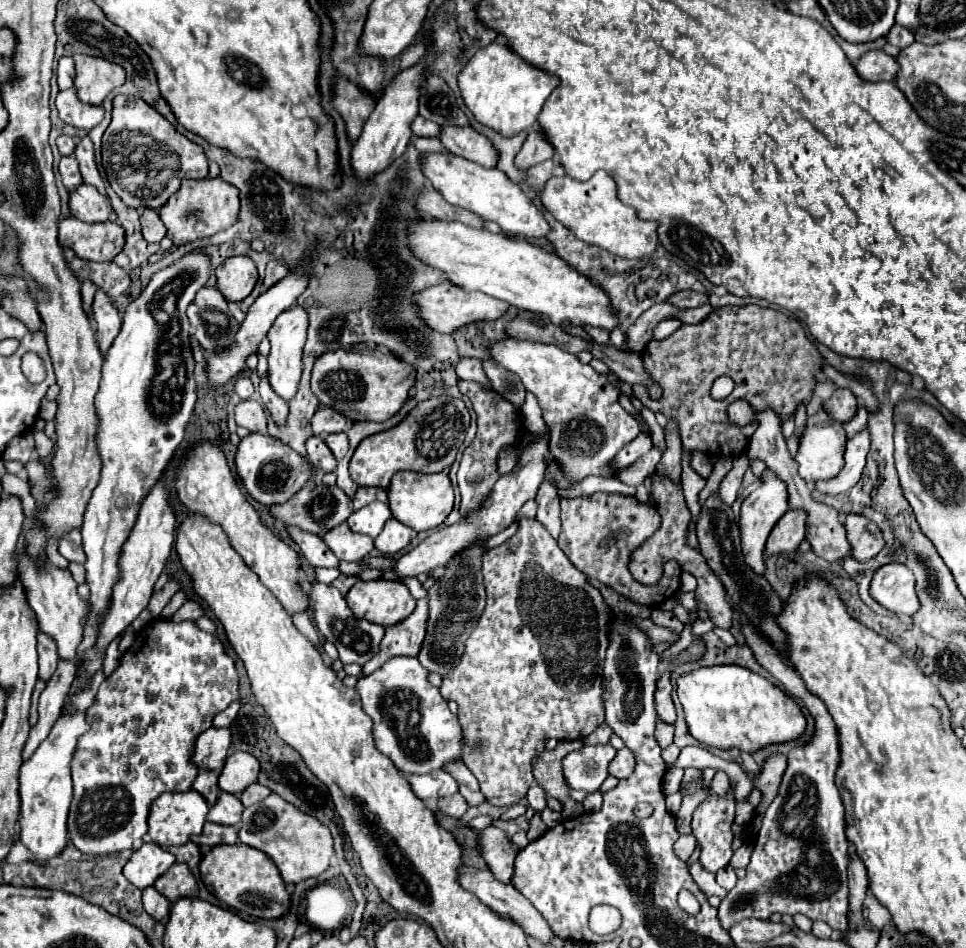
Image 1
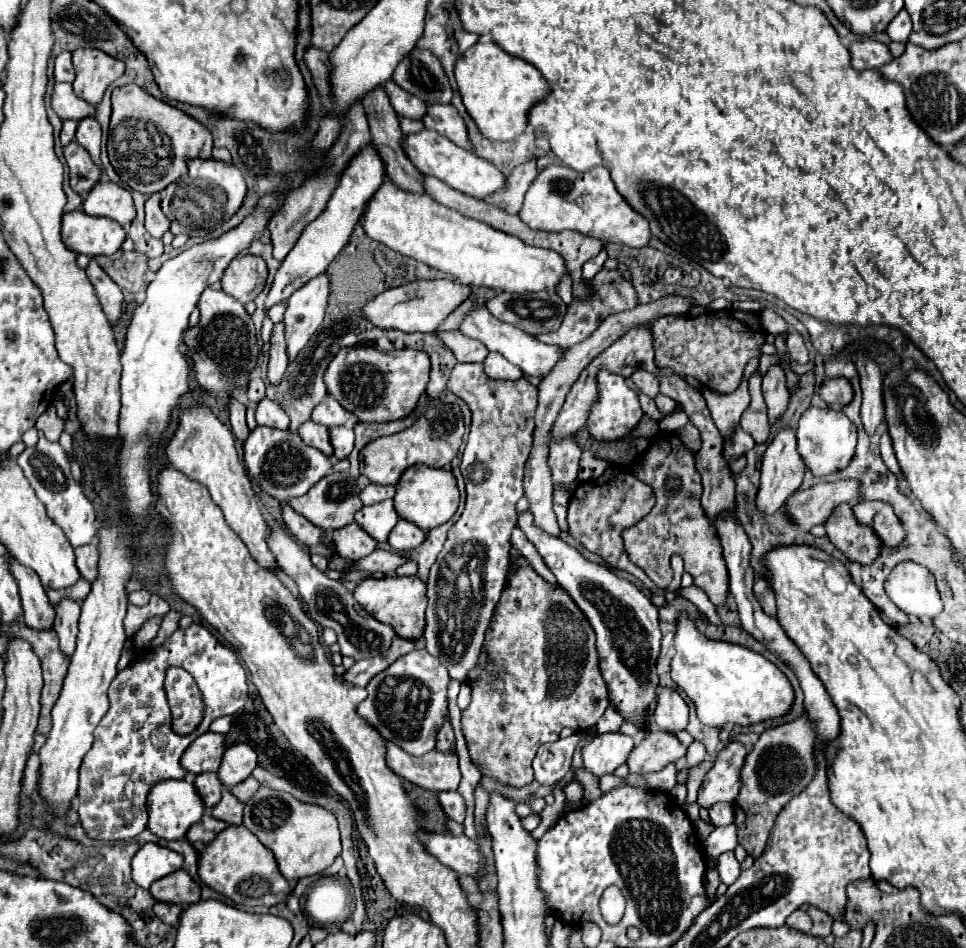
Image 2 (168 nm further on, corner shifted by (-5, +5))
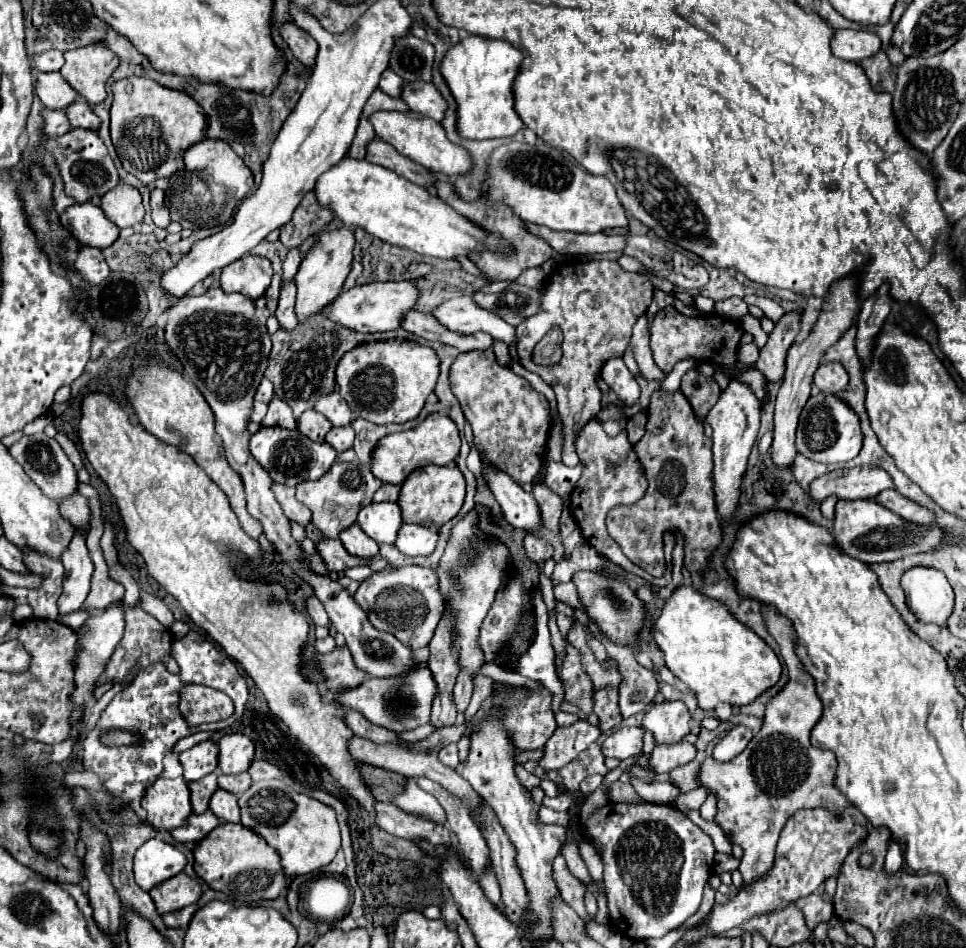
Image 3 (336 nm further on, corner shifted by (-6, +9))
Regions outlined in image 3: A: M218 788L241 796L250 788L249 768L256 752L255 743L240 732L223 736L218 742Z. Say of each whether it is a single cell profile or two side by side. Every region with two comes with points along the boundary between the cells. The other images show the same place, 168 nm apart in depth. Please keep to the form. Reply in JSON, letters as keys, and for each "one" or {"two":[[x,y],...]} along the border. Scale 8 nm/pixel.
{"A":{"two":[[247,772],[242,771],[234,774],[219,773]]}}

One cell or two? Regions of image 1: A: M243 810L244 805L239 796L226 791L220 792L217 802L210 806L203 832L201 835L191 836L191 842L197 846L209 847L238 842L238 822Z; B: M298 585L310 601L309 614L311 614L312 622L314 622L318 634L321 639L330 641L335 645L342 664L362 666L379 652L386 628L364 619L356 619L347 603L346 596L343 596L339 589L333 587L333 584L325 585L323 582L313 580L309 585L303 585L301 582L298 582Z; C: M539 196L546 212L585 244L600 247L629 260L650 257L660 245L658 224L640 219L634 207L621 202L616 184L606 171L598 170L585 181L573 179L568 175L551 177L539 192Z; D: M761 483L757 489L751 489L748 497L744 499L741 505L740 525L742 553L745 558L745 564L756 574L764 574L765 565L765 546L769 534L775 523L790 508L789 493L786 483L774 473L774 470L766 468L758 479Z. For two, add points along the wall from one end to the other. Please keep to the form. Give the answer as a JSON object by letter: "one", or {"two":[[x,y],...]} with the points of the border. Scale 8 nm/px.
{"A":{"two":[[206,822],[211,821],[218,824],[237,826]]},"B":"one","C":"one","D":"one"}

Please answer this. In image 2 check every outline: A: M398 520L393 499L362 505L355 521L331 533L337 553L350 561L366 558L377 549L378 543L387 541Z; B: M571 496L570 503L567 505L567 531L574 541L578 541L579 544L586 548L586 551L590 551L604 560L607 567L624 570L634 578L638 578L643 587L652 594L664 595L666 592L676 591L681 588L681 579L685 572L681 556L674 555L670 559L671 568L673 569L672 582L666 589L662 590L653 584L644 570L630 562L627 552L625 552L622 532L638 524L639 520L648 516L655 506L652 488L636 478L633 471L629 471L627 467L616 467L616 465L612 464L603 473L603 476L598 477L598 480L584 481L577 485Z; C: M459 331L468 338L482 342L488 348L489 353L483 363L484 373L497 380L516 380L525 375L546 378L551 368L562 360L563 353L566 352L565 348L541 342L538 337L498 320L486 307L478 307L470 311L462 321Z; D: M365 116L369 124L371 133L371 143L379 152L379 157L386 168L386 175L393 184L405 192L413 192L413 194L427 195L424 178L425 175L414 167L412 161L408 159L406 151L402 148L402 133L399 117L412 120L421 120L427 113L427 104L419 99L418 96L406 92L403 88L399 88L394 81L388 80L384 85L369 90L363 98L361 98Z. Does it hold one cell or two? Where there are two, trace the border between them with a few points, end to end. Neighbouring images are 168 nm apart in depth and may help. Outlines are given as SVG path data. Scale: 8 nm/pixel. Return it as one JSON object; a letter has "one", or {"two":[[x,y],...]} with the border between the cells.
{"A":{"two":[[355,520],[366,530],[378,542]]},"B":"one","C":{"two":[[489,351],[493,350],[501,353],[525,374]]},"D":{"two":[[383,85],[385,94],[389,98],[391,106],[398,117]]}}

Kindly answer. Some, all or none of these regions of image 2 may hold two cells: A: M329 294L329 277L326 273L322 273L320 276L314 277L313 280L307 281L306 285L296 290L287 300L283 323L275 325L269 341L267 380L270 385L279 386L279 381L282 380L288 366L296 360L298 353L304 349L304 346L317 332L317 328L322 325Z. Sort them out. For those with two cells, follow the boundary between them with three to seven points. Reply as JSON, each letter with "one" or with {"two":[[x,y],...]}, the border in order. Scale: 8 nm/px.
{"A":{"two":[[283,322],[285,355],[289,364]]}}

